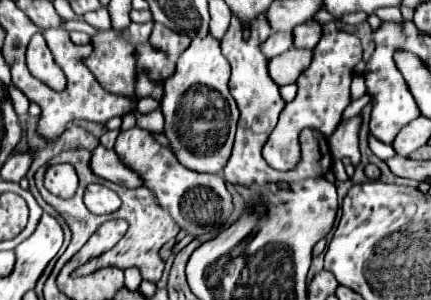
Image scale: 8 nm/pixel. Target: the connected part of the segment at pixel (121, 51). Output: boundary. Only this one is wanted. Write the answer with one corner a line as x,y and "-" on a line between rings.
153,20
147,24
129,24
129,28
125,30
107,30
107,32
99,32
97,36
91,38
93,44
93,52
83,60
83,64
91,70
91,74
95,76
95,80
113,94
125,94
125,96
133,96
133,88
135,88
135,54
137,54
137,46
149,40
149,34
153,30

